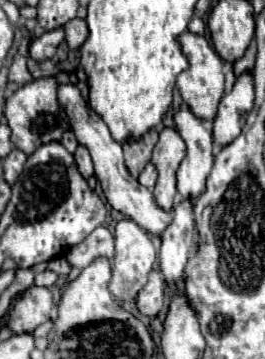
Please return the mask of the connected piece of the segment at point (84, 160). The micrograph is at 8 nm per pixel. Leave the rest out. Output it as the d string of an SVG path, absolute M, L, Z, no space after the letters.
M77 147L77 151L75 151L75 163L77 163L77 169L79 169L79 173L85 177L85 179L89 179L95 171L93 171L93 163L91 163L91 157L89 157L89 151L85 149L85 147Z

